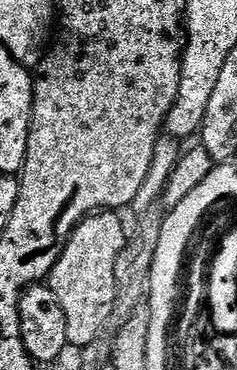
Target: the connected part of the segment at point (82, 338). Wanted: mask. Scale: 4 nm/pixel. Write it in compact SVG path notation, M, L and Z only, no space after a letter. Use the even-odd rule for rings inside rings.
M97 212L88 215L76 226L58 264L49 272L46 285L58 296L62 312L66 312L66 336L69 347L83 348L91 343L102 324L113 311L115 300L114 268L126 239L126 226L116 212Z

